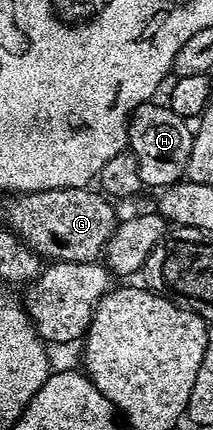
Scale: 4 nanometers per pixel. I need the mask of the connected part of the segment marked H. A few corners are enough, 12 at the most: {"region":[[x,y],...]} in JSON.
{"region":[[149,100],[128,119],[145,187],[188,173],[193,127]]}

